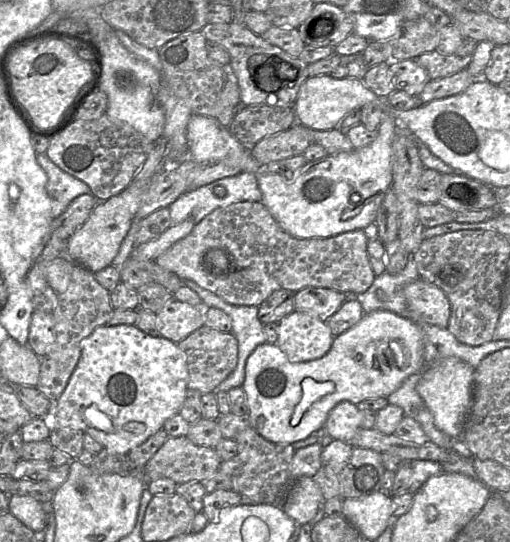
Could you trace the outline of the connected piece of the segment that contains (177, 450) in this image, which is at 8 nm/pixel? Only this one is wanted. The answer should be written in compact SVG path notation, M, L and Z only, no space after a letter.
M168 437L158 451L144 465L144 482L169 478L176 484L203 482L219 471L222 461L214 448L200 446L185 437Z

